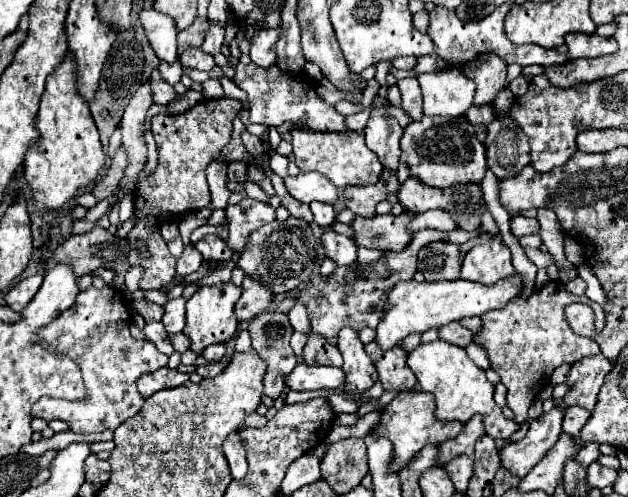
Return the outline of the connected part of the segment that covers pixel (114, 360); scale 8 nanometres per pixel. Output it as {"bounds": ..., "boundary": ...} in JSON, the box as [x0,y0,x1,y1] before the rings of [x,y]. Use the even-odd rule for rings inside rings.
{"bounds":[31,286,169,434],"boundary":[[[91,286],[79,292],[75,304],[45,330],[41,330],[41,338],[45,338],[53,350],[69,356],[73,362],[77,362],[77,366],[81,366],[89,396],[85,402],[41,398],[33,406],[31,414],[47,422],[65,420],[71,424],[71,430],[79,434],[115,430],[127,418],[135,416],[145,402],[145,398],[137,390],[137,378],[145,372],[155,372],[167,366],[169,360],[155,348],[153,342],[135,340],[129,334],[129,310],[125,296],[111,286],[105,286],[101,290]]]}

